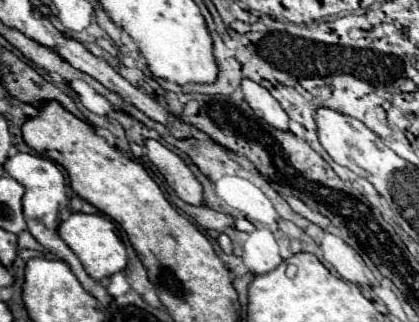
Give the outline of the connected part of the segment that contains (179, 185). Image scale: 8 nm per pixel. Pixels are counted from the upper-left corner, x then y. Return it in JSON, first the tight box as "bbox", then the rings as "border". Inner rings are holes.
{"bbox":[144,140,204,206],"border":[[[146,140],[144,148],[146,148],[146,156],[150,158],[150,162],[160,170],[160,174],[164,176],[168,186],[178,194],[178,198],[194,206],[204,204],[202,186],[180,156],[176,156],[172,150],[162,146],[158,140]]]}

